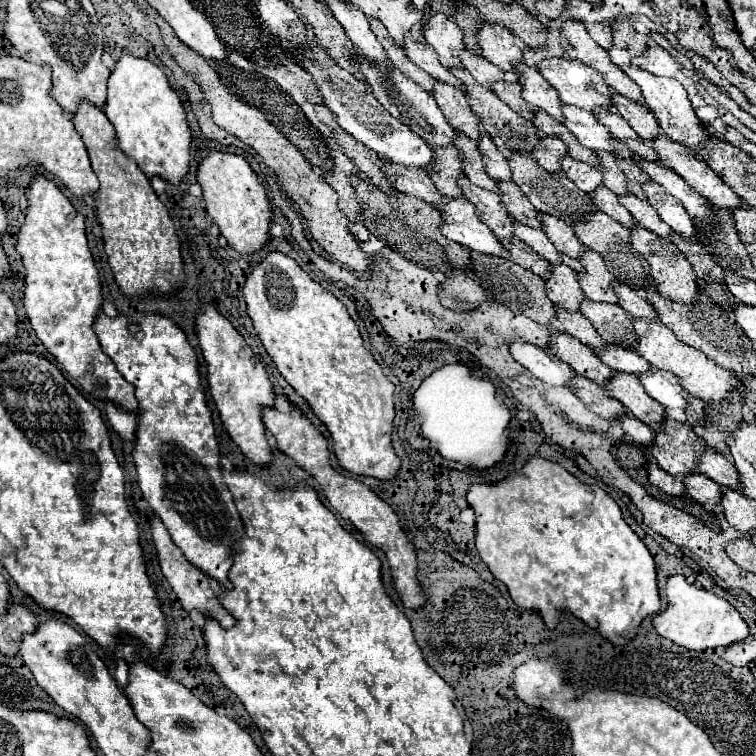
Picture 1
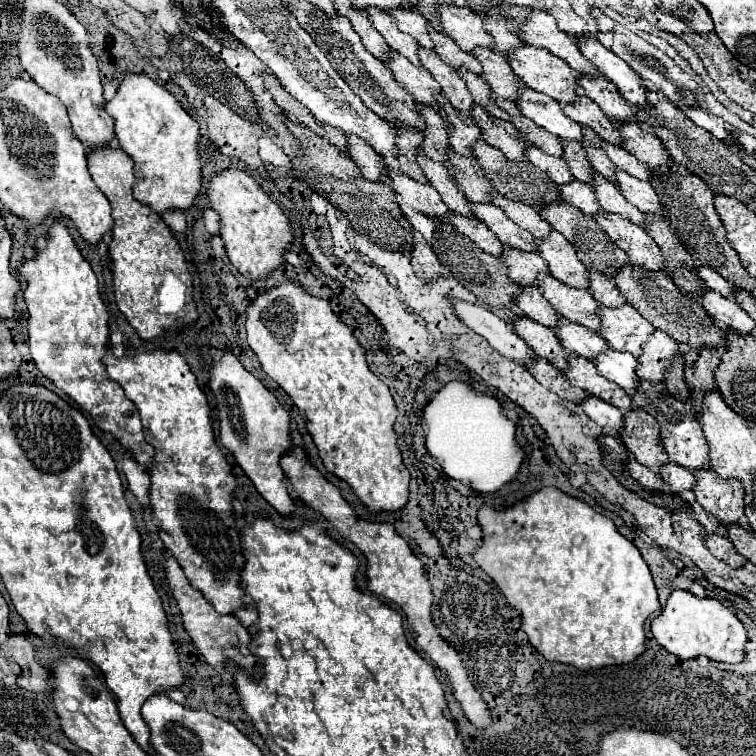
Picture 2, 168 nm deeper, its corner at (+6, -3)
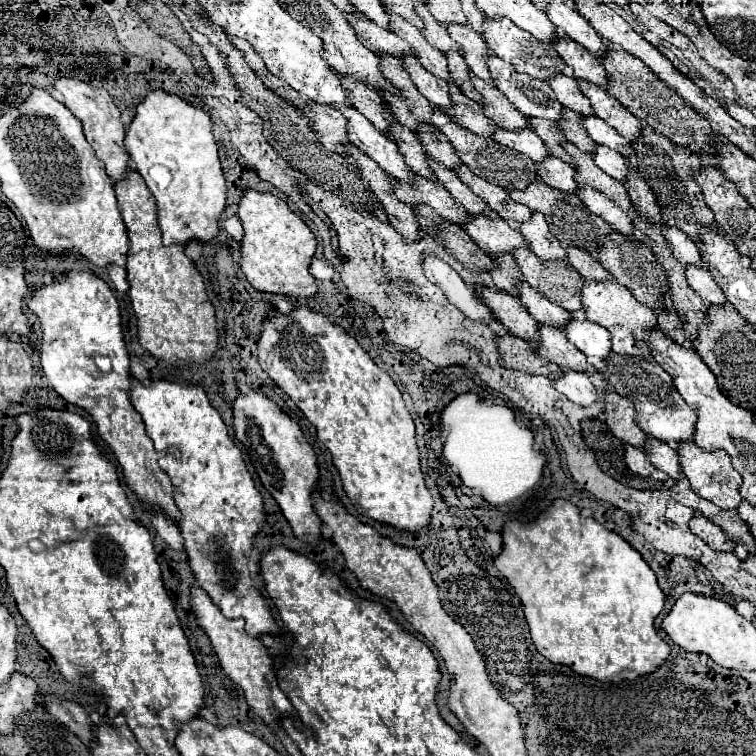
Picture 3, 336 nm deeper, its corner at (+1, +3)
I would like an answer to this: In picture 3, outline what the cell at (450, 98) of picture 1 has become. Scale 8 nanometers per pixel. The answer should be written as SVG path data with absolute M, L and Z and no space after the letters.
M343 13L349 21L349 25L355 29L355 35L359 37L359 41L375 51L375 53L387 53L387 55L393 55L397 59L403 59L405 55L411 53L411 47L401 39L397 37L395 33L375 25L371 19L367 19L363 13Z

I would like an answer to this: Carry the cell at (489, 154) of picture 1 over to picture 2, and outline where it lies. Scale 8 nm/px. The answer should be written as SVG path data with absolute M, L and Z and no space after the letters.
M446 97L438 99L438 103L440 103L442 111L446 113L448 123L452 125L452 129L450 129L450 147L460 155L472 157L474 143L478 139L482 139L482 129L474 123L472 115L450 107L450 103L446 103Z

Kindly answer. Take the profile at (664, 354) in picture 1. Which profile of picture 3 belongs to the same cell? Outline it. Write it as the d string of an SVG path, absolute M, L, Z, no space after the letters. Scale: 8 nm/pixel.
M615 279L611 281L585 281L581 289L581 305L589 321L599 323L611 333L611 349L613 353L627 355L627 357L651 357L647 343L643 341L643 335L647 329L657 325L655 313L637 303L637 299Z

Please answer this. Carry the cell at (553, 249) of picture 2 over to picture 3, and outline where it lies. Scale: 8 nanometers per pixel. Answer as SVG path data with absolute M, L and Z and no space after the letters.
M531 213L527 221L519 225L519 233L525 237L529 249L541 259L567 259L565 249L551 235L543 213Z

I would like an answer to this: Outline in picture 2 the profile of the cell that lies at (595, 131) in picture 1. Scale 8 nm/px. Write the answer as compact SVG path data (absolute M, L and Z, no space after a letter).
M524 87L522 95L518 99L518 109L522 115L530 117L536 125L558 135L560 139L582 141L582 125L572 121L570 117L566 117L558 101L554 101L542 93L536 93L530 87Z

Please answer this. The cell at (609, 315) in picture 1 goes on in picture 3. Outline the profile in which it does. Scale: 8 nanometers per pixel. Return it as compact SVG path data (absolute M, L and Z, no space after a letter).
M515 249L513 259L527 283L553 305L567 311L581 309L583 277L567 261L543 261L531 249Z

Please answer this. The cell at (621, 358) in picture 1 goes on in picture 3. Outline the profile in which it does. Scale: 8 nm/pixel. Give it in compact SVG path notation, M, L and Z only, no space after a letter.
M519 279L515 285L517 285L519 301L523 303L523 307L531 313L531 317L537 323L547 323L547 325L553 325L553 327L567 325L567 321L571 319L569 311L547 301L543 295L539 295L535 289L531 289L525 279Z

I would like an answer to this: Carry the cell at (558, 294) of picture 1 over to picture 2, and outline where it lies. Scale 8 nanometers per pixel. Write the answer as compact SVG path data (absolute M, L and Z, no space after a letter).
M504 247L502 255L504 265L508 265L508 275L512 281L516 281L522 287L538 285L538 275L550 273L550 267L546 267L546 261L538 253L526 253L512 247Z

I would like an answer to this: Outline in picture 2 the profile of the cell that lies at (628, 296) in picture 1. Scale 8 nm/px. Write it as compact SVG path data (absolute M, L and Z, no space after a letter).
M590 271L590 291L592 291L592 297L604 307L622 307L622 305L626 305L626 297L622 297L616 283L610 277L602 275L602 273Z

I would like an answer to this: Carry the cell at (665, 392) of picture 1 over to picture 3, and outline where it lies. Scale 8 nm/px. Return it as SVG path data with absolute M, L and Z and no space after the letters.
M571 317L571 321L565 325L565 335L587 357L603 361L611 355L611 337L607 329L585 317Z

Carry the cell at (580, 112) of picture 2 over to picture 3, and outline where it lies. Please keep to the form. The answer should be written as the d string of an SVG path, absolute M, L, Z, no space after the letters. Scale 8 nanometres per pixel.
M559 75L557 79L551 79L551 81L547 81L547 83L549 83L549 87L553 89L555 97L561 101L563 107L569 107L571 111L577 111L577 113L583 113L583 115L589 115L589 113L595 115L595 113L591 111L589 99L579 91L575 79L571 79L571 77L567 77L567 75Z

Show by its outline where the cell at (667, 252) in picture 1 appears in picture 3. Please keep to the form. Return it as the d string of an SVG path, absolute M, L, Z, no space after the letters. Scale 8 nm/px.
M577 185L575 195L583 201L583 205L585 205L591 213L595 213L595 215L599 215L601 219L605 219L605 221L607 221L609 225L613 225L613 229L617 229L619 233L623 233L623 235L631 235L631 233L633 233L633 223L631 223L629 215L627 215L625 211L621 211L607 195L599 193L599 191L595 191L595 189L587 187L587 185L585 185L585 187Z

